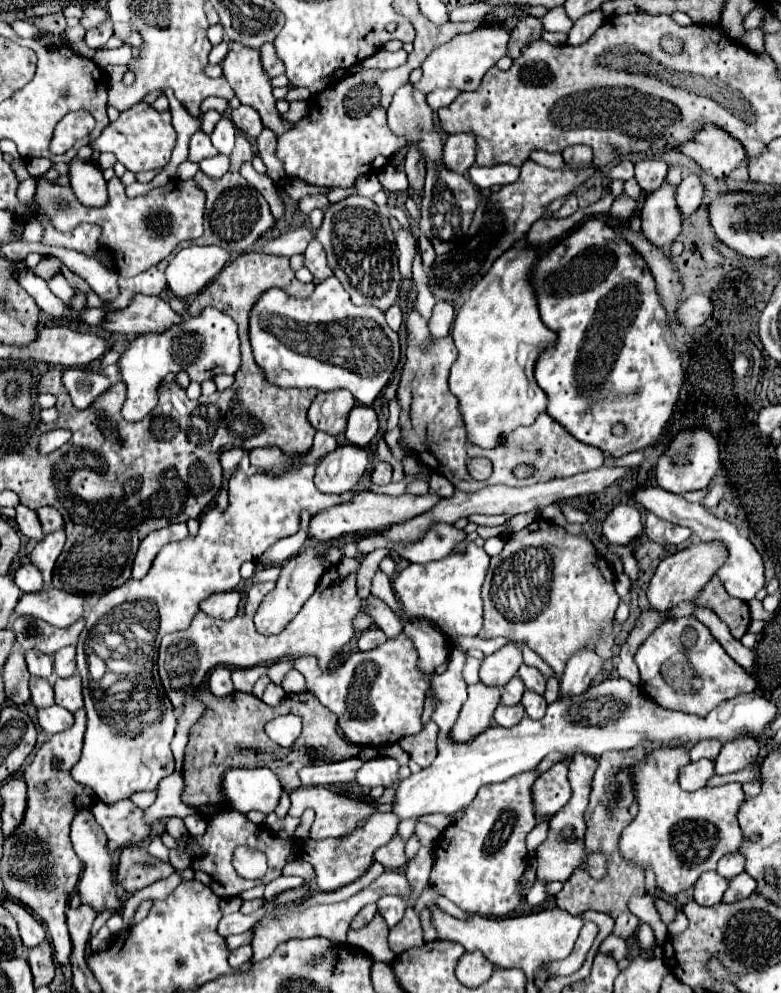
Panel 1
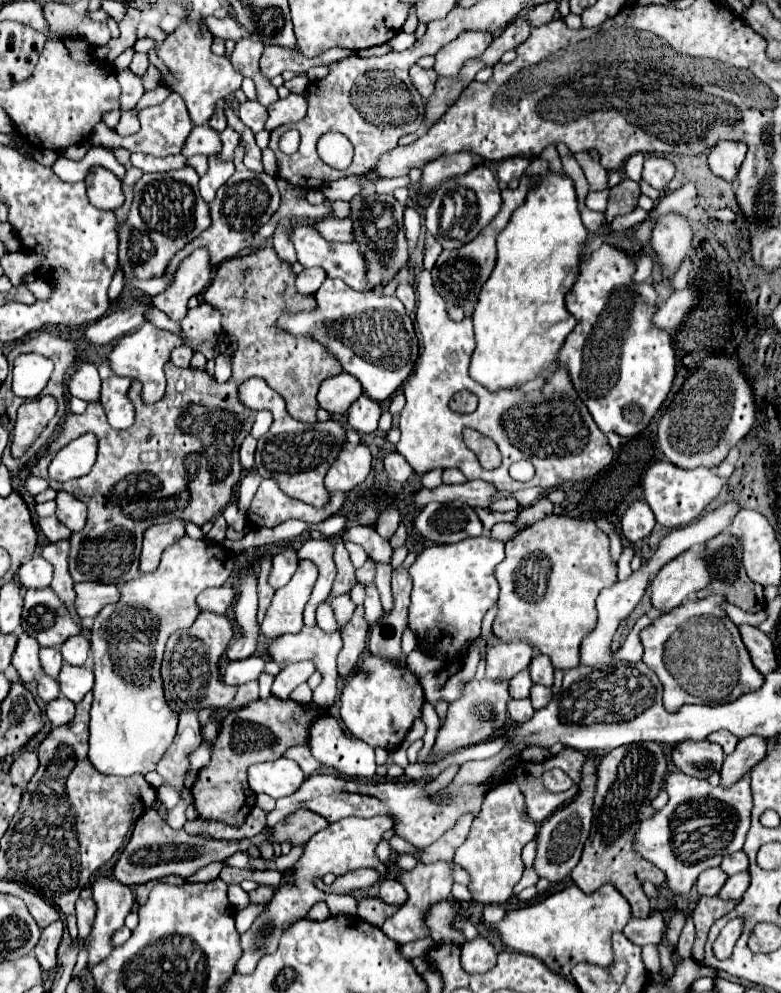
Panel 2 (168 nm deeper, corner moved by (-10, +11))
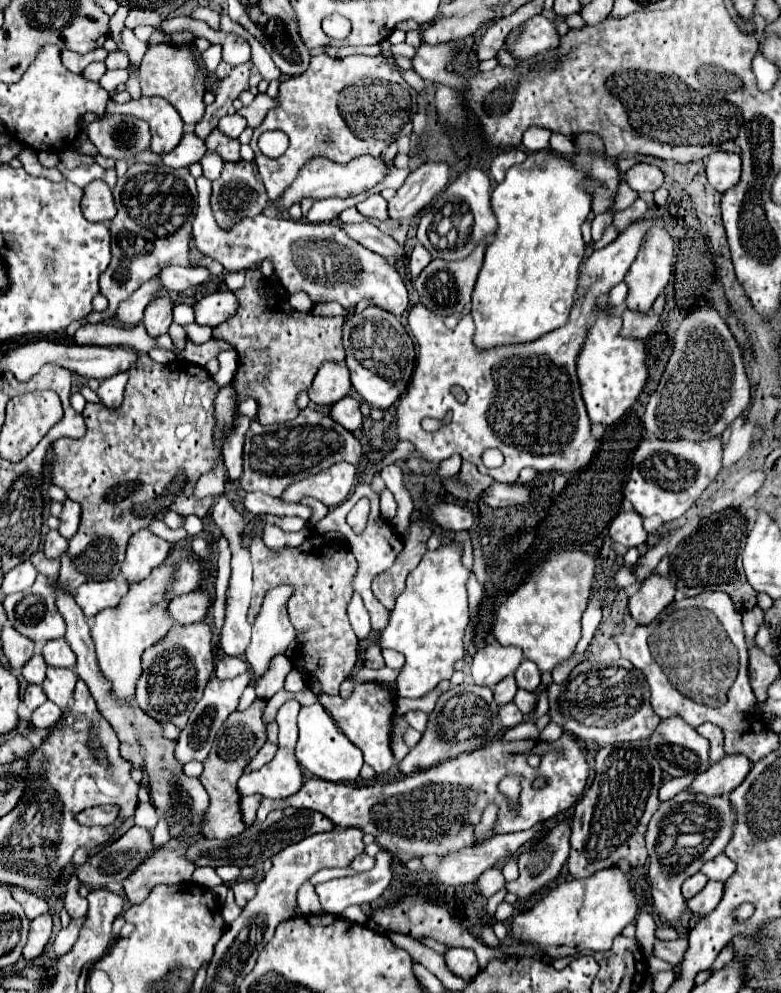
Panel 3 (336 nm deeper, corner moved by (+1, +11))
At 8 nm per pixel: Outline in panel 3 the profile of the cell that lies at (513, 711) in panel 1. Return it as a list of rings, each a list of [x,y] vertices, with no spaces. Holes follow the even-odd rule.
[[[513,702],[501,706],[501,710],[499,710],[499,718],[501,718],[501,722],[503,722],[505,728],[513,728],[513,726],[517,726],[517,724],[523,722],[523,714],[519,712],[519,708],[515,708]]]

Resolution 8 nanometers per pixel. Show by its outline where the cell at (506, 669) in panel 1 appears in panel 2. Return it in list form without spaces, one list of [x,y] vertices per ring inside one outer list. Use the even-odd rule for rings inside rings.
[[[522,640],[498,642],[486,652],[486,678],[510,680],[520,670],[528,668],[532,660],[532,646]]]

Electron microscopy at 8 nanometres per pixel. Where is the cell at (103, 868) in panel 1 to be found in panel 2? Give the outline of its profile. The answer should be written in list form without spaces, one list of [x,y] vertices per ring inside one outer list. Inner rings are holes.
[[[100,876],[94,882],[94,902],[98,906],[96,920],[92,924],[92,932],[86,940],[88,948],[88,970],[102,962],[110,952],[112,936],[116,930],[124,926],[124,918],[134,908],[134,894],[128,886],[120,884],[112,876]]]

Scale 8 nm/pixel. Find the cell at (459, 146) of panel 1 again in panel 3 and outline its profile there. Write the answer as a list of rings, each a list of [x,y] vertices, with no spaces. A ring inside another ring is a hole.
[[[425,162],[413,170],[395,198],[389,200],[389,216],[393,220],[409,220],[429,206],[431,200],[447,188],[449,170],[447,162]]]

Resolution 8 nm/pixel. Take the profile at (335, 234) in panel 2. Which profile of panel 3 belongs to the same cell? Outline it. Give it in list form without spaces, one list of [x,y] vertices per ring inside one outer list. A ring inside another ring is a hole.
[[[371,222],[339,224],[339,228],[343,228],[343,232],[347,232],[347,236],[351,236],[355,242],[363,244],[365,248],[369,248],[375,254],[381,254],[381,256],[403,256],[403,248],[397,246],[397,242],[391,236],[383,234]]]

